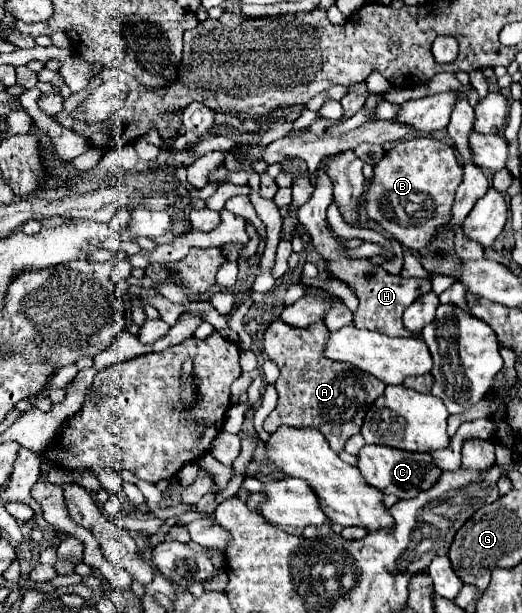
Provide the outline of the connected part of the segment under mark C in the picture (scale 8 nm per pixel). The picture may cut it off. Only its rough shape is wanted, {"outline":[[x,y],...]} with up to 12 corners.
{"outline":[[365,444],[357,468],[369,486],[413,498],[441,476],[427,454]]}

